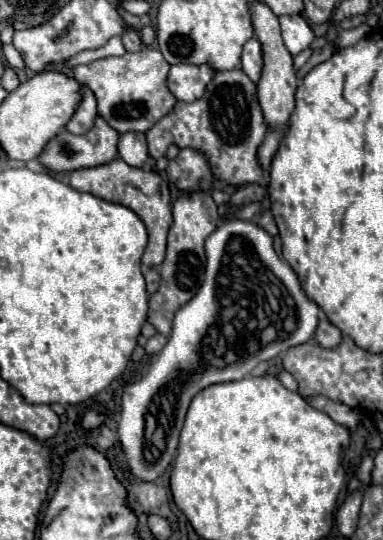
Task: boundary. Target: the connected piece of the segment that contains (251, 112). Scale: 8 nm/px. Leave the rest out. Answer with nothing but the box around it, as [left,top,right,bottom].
[146,69,268,187]

